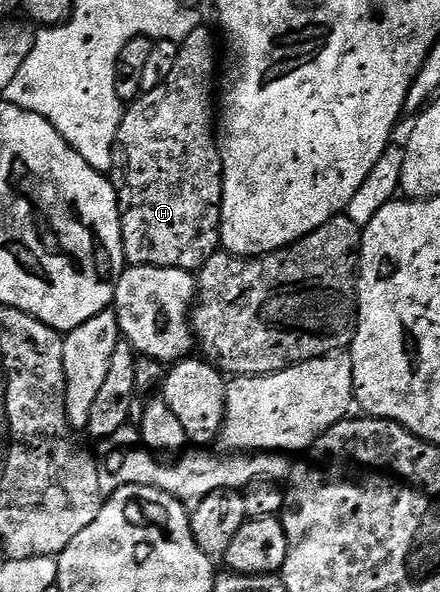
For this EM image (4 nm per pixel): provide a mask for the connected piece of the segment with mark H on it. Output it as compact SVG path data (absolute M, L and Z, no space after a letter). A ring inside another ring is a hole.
M197 25L194 33L190 33L180 44L178 61L174 61L174 69L170 69L170 77L166 77L152 91L146 91L125 110L124 120L116 134L112 146L112 170L110 178L112 187L120 202L120 228L122 229L122 245L124 258L134 267L173 267L183 271L199 272L204 260L217 254L220 247L220 206L222 205L222 189L224 188L224 170L220 160L220 148L214 134L214 95L212 99L212 82L216 79L216 43L204 25Z

